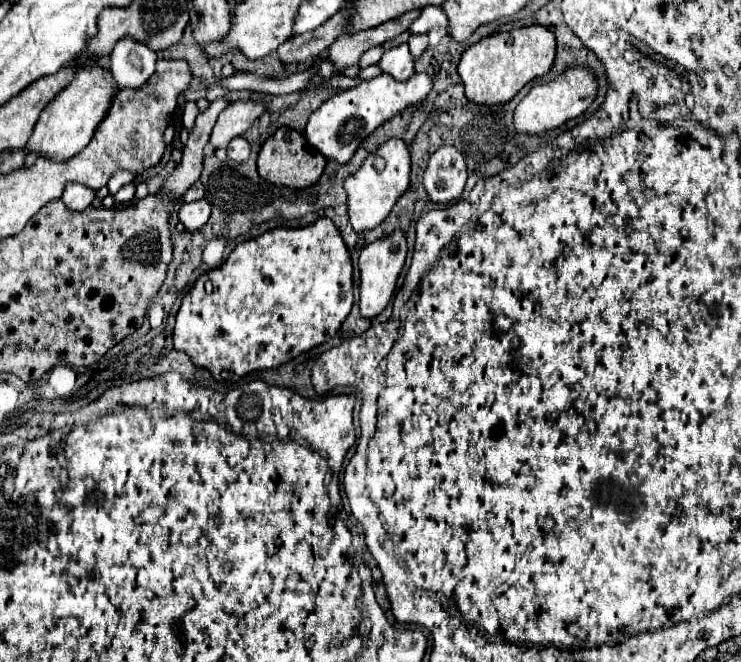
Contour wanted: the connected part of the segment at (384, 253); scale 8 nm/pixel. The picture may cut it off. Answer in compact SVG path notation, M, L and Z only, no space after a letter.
M394 230L382 240L376 240L372 244L366 244L360 252L360 272L362 272L362 284L360 284L360 312L364 318L378 316L386 304L392 298L392 292L396 288L396 280L402 272L404 260L406 260L406 236L402 230Z

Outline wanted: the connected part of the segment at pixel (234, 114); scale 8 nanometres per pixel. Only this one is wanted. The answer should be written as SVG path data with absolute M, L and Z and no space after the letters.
M248 98L248 100L230 102L230 106L220 112L218 122L212 130L210 144L214 146L214 150L226 148L234 136L244 134L264 112L266 112L266 104L262 100Z

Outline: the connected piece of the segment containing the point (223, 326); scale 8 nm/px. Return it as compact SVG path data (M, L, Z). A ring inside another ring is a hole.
M318 218L304 228L274 228L258 238L240 242L226 262L206 276L212 292L204 290L204 282L196 282L184 296L176 314L174 348L190 356L190 360L206 368L216 380L222 372L232 372L236 380L262 370L278 368L298 354L320 346L332 338L352 308L352 260L348 246L330 218Z

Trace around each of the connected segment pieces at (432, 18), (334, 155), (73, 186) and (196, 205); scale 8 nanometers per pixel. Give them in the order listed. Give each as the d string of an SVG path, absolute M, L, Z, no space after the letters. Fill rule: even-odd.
M426 6L422 10L420 18L416 22L412 22L408 32L412 36L416 36L416 34L428 34L432 28L438 28L438 26L448 26L446 14L440 10L440 6Z
M380 74L372 80L358 84L352 90L338 92L336 96L326 100L318 110L314 110L314 114L308 118L304 138L324 158L346 164L370 132L374 132L382 122L400 114L404 108L422 102L430 90L432 90L432 80L426 74L414 74L406 82L396 82L388 74Z
M70 182L62 194L62 200L70 210L84 210L92 204L94 198L96 198L96 190L84 184L76 184L76 182Z
M196 200L196 202L190 202L190 204L184 202L178 210L178 218L180 218L180 222L184 224L186 230L196 232L208 222L210 206L208 206L206 200Z

